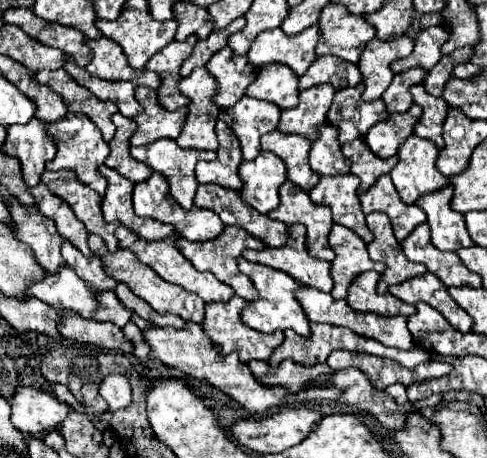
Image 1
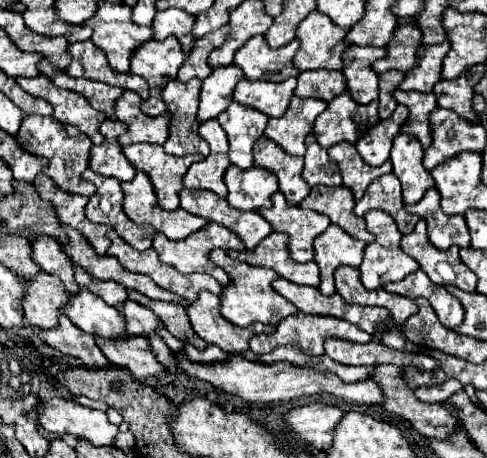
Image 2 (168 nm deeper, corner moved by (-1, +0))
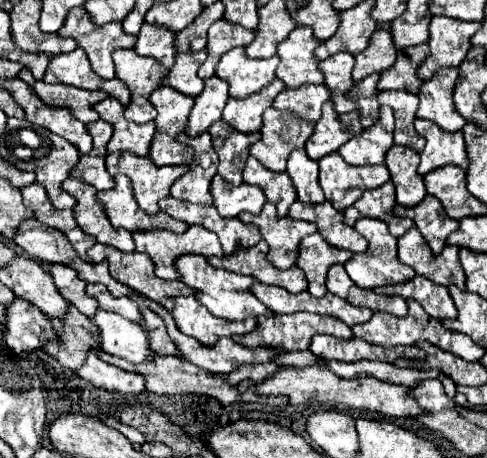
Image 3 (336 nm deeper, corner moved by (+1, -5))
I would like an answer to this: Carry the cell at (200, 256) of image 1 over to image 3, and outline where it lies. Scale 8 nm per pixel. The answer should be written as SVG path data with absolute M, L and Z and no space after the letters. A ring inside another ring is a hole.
M190 226L184 234L172 232L134 232L138 252L146 252L156 264L156 276L164 280L180 280L176 272L176 256L202 254L202 256L224 256L220 240L206 228Z

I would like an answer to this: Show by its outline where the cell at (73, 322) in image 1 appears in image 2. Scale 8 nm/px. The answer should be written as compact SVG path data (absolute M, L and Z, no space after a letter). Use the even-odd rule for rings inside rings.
M130 337L126 343L110 343L110 339L104 339L102 353L112 365L128 369L138 381L166 371L166 367L158 363L154 351L150 349L150 341L142 337Z

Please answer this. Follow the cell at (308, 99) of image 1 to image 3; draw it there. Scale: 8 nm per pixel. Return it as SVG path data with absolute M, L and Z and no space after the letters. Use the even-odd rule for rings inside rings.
M268 108L264 112L262 138L250 146L250 154L258 158L268 170L284 172L284 164L294 148L302 148L310 138L314 124L300 120L294 112L280 112Z

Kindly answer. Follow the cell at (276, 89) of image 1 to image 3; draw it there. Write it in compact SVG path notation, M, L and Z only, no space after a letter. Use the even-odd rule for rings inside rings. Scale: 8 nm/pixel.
M276 78L268 88L262 88L260 92L244 100L230 98L224 108L222 120L226 120L230 126L234 126L240 132L258 132L264 110L272 106L272 100L278 96L280 90L284 90L284 82Z

